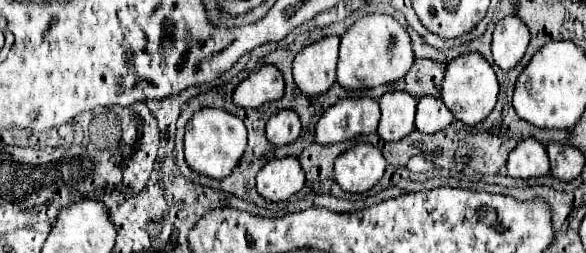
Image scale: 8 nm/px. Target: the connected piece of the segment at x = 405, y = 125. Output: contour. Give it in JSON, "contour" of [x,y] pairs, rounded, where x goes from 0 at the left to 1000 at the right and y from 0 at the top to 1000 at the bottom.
{"contour":[[[669,360],[655,368],[648,391],[648,494],[645,534],[655,557],[683,557],[706,510],[706,447],[710,447],[710,391],[693,360]]]}

